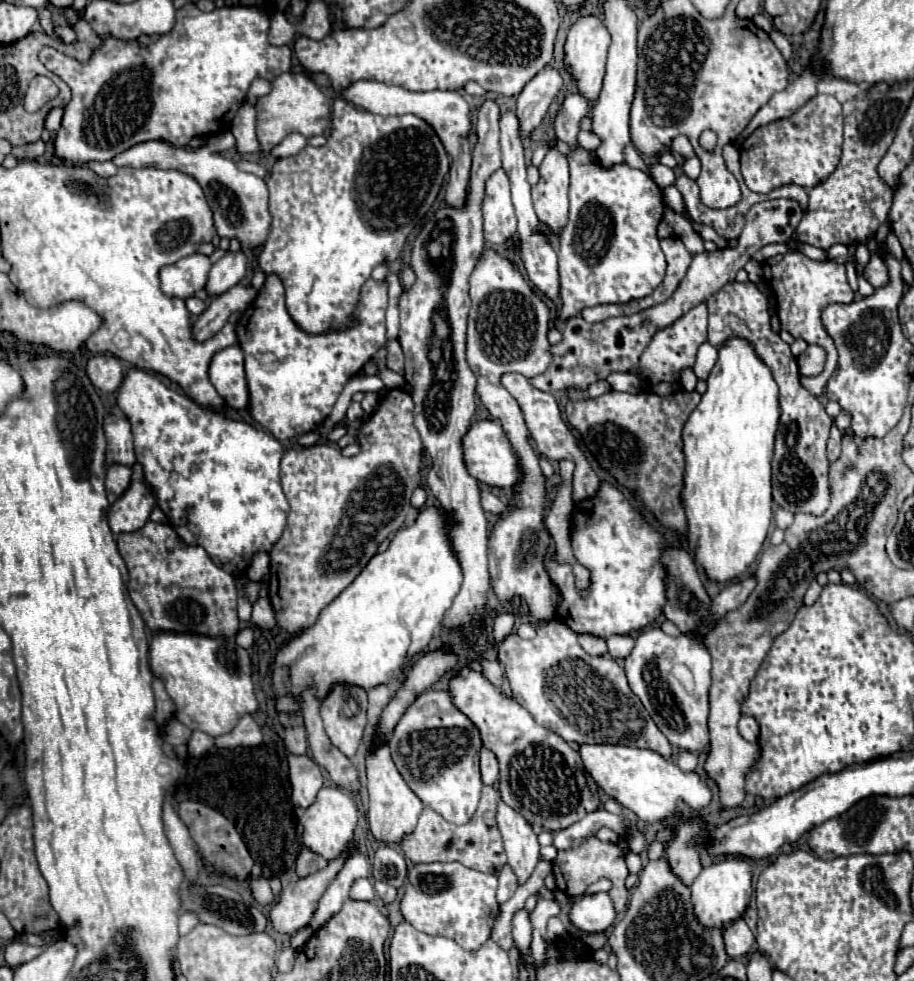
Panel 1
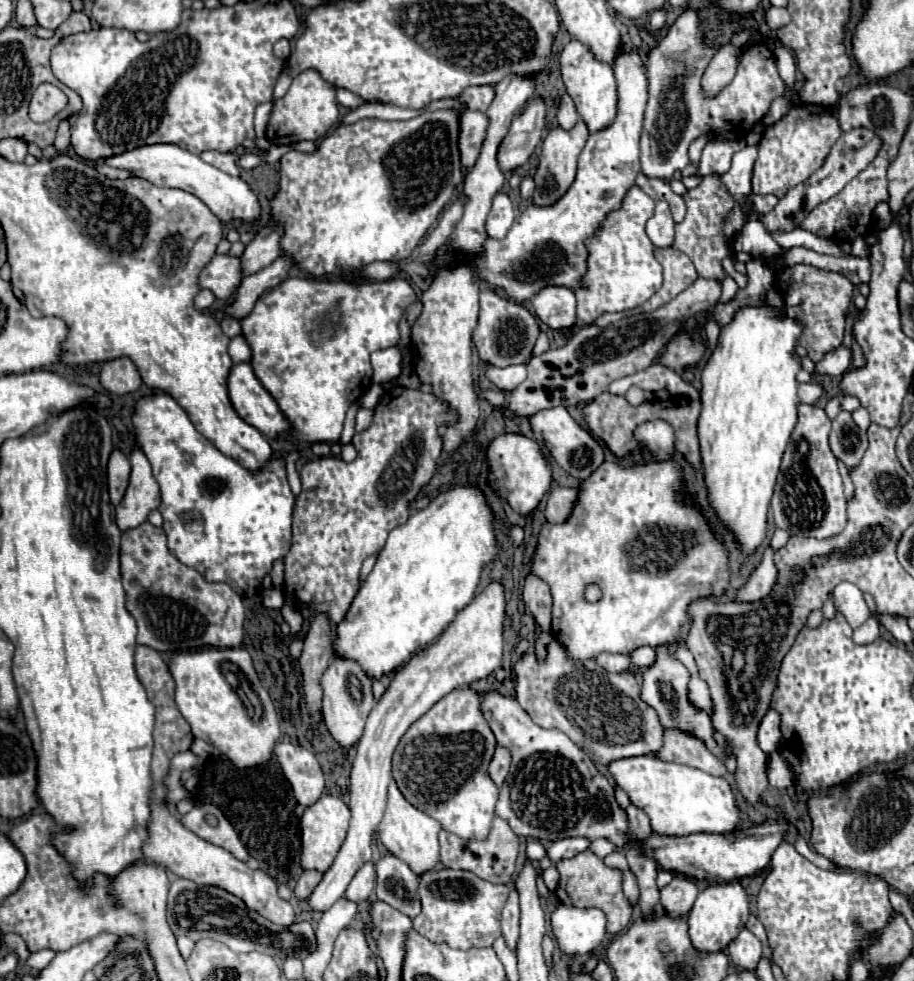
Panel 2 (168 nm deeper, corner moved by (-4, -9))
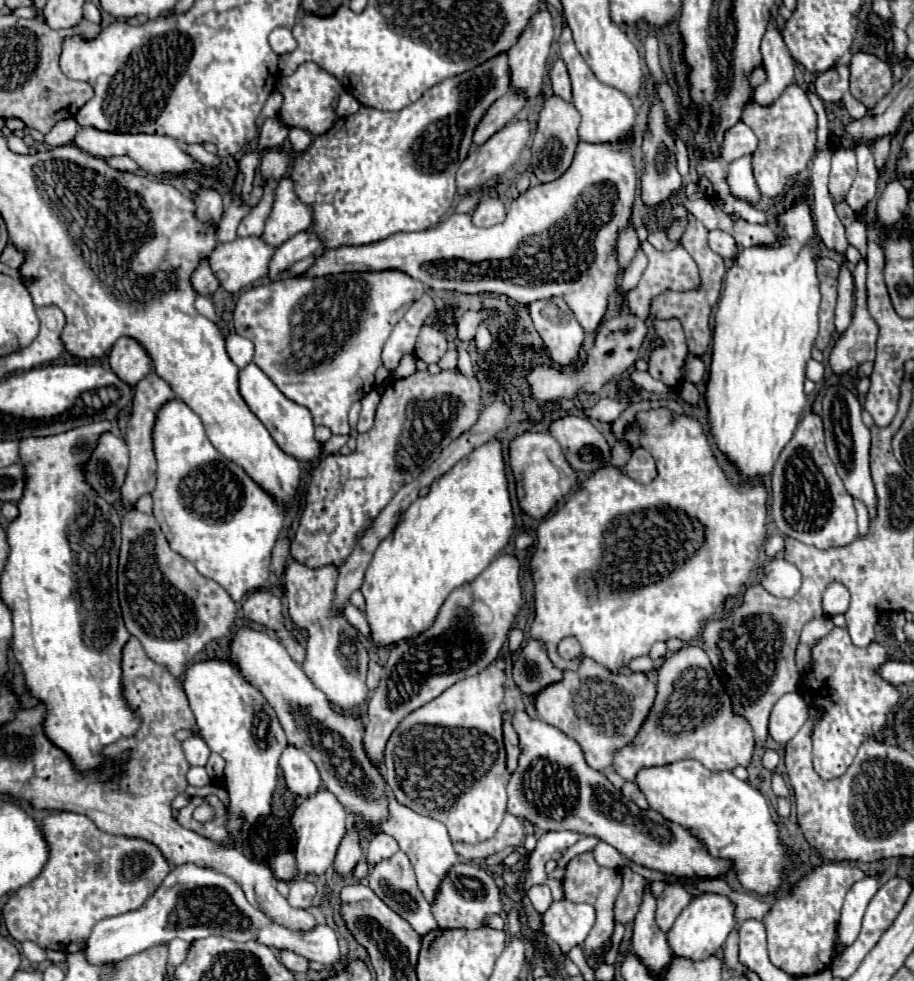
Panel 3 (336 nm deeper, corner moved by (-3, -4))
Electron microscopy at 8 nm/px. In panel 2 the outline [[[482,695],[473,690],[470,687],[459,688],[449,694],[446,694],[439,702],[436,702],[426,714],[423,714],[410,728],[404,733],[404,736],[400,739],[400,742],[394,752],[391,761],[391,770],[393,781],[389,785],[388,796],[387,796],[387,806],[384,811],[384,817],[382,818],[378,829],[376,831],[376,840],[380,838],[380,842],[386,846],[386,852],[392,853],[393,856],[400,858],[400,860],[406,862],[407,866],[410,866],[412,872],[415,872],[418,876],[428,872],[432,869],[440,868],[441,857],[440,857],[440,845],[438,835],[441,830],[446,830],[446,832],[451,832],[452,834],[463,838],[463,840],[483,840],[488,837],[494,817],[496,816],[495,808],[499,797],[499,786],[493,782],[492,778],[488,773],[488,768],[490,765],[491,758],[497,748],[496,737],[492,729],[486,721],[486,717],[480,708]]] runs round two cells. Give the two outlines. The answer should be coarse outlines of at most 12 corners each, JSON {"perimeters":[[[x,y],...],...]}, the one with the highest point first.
{"perimeters":[[[470,687],[408,728],[391,761],[406,801],[488,837],[497,741]],[[396,781],[376,840],[418,876],[440,868],[442,825]]]}

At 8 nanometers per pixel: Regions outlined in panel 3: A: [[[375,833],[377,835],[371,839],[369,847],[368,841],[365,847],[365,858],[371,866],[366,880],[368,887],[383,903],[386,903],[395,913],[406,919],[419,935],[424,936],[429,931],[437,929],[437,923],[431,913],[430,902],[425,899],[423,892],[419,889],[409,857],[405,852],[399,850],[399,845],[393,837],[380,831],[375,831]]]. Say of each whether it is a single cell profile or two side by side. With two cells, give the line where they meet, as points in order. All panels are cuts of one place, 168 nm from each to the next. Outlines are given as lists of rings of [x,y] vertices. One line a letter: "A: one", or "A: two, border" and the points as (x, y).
A: two, border (399, 850), (388, 858), (376, 862), (371, 867)

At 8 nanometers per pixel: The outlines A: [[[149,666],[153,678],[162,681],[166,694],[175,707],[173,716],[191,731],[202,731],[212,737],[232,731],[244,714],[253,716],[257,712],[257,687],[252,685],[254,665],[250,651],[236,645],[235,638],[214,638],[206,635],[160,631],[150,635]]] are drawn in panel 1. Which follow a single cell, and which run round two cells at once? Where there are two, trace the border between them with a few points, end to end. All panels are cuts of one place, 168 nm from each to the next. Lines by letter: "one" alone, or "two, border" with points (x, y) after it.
A: one

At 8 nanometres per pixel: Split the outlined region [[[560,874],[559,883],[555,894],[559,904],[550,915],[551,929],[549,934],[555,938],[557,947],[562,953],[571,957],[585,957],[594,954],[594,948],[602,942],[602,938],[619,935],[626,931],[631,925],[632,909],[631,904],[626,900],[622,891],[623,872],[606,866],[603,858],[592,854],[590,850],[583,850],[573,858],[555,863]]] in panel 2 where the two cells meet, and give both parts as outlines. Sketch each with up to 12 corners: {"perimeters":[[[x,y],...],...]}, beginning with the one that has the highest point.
{"perimeters":[[[583,850],[555,863],[558,901],[599,908],[608,937],[631,925],[623,872]],[[559,903],[549,934],[571,957],[594,954],[607,938],[599,908]]]}

